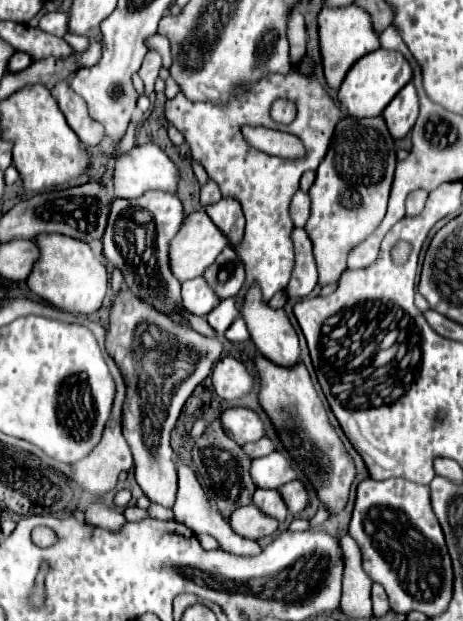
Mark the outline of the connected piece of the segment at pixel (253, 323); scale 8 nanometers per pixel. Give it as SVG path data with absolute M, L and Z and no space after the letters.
M253 286L247 294L247 304L243 306L241 310L241 316L245 318L247 322L247 328L251 332L251 340L255 342L257 350L267 358L271 360L273 364L277 366L283 366L283 368L293 368L301 362L301 352L299 352L299 338L297 338L297 332L295 328L291 326L285 310L273 310L269 308L269 304L265 304L261 300L261 294L259 294L259 288Z

